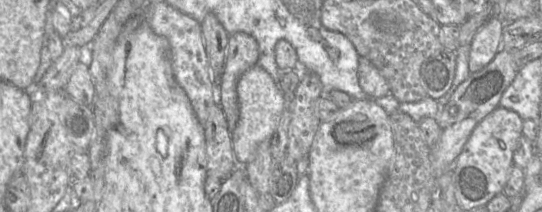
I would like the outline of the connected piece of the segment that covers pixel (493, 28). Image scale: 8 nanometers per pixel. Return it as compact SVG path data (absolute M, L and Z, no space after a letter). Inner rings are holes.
M491 16L477 31L470 45L470 73L482 70L494 59L502 45L504 25L499 16Z

